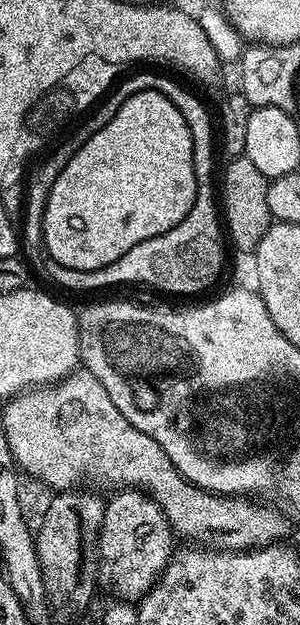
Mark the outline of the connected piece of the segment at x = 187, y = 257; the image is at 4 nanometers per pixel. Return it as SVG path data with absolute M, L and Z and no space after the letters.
M140 71L140 81L144 85L150 85L154 91L166 95L178 111L182 111L182 119L186 119L186 127L190 127L190 139L192 140L192 154L194 155L194 175L196 176L196 197L188 206L188 214L180 219L176 225L169 225L161 233L153 233L142 243L130 247L126 255L122 255L114 263L110 263L101 269L71 269L53 264L52 277L60 285L68 289L104 289L107 285L149 285L152 289L161 289L164 293L200 293L208 289L220 277L224 269L224 245L226 237L222 232L222 217L218 212L218 189L212 186L212 160L218 153L218 141L214 136L214 117L208 114L208 109L188 89L183 89L176 81L168 77L159 77L150 71Z

